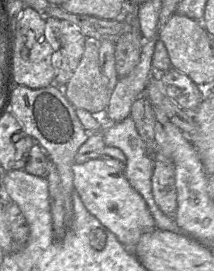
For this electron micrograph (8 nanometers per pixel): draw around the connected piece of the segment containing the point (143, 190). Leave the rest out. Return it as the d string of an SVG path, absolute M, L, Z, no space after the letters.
M127 117L126 119L117 122L106 124L102 129L104 143L106 146L111 146L120 149L126 157L126 167L124 175L130 185L143 197L150 213L152 214L155 226L161 230L180 233L181 230L175 219L167 217L157 206L152 194L152 174L154 168L154 157L150 154L148 147L142 140L135 127L133 119Z

